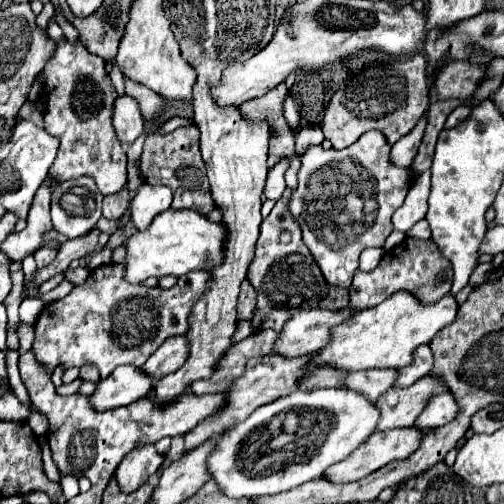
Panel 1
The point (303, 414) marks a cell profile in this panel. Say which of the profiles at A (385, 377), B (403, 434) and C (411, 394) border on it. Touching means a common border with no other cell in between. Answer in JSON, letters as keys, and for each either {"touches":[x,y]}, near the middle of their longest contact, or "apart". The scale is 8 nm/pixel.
{"A":{"touches":[359,393]},"B":{"touches":[349,454]},"C":{"touches":[379,415]}}

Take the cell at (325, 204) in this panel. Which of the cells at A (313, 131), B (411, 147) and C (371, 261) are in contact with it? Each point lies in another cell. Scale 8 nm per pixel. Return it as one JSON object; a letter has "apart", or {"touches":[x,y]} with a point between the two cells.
{"A":{"touches":[306,147]},"B":{"touches":[392,163]},"C":{"touches":[363,250]}}

